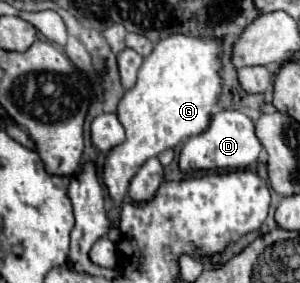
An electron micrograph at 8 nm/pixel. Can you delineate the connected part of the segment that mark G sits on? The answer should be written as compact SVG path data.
M172 35L168 39L162 39L154 47L150 57L144 59L136 85L124 93L116 111L120 123L124 125L126 139L106 155L102 167L102 183L112 203L112 209L108 211L112 227L120 225L120 203L124 201L128 183L136 175L136 171L164 149L172 149L182 143L182 139L206 131L212 107L216 105L222 89L222 81L218 75L218 57L220 43L214 39L202 41L188 35Z

